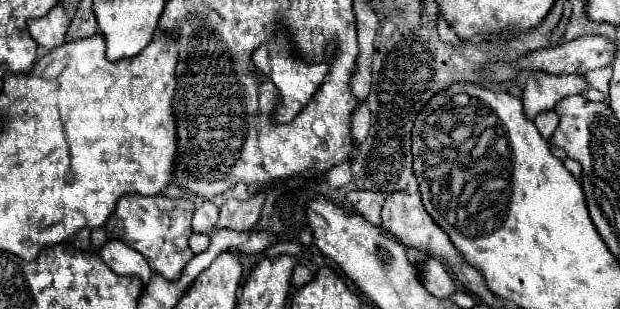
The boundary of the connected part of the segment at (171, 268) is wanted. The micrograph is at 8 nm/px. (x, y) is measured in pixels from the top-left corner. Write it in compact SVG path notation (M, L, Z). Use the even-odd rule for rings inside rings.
M139 194L123 196L117 202L115 214L109 218L105 232L107 238L119 238L127 246L139 250L145 258L149 258L151 270L157 274L163 274L167 280L177 280L187 264L191 260L193 252L189 250L189 236L191 236L191 212L195 210L195 204L191 198L170 199L162 195L145 197Z

